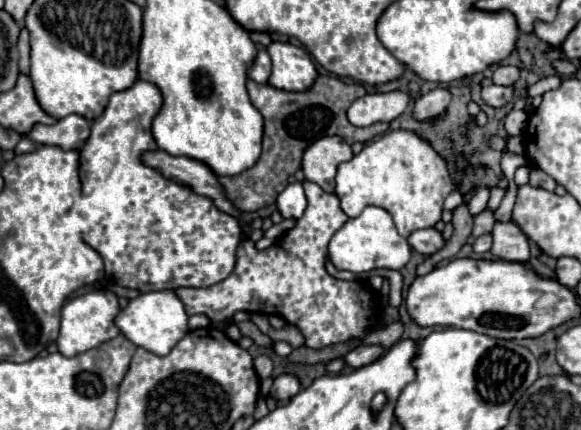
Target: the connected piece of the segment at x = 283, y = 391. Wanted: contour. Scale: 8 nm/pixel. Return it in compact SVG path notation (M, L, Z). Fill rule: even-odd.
M280 375L274 379L270 397L274 397L276 401L288 401L290 397L294 397L300 391L300 381L294 375Z

